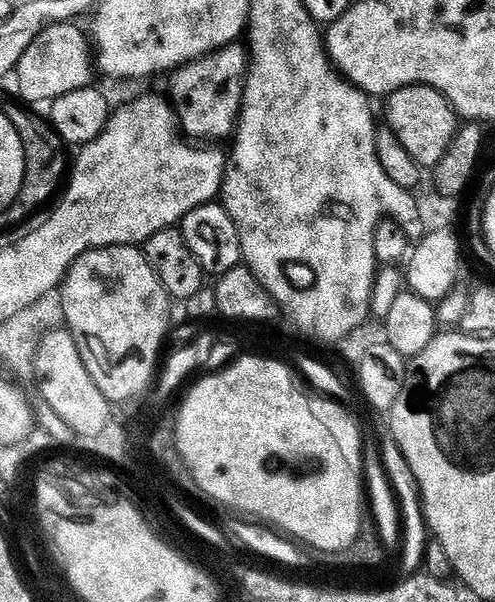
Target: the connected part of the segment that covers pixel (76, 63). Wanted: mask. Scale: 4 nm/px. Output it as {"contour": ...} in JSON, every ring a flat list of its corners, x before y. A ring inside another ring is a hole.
{"contour":[[61,22,52,28,44,28,32,44,28,44,28,52,20,56,20,64,16,71,18,78,18,94,23,103,43,102,49,104,55,98,68,92,83,90,96,78,96,62,92,57,92,42,74,22]]}

